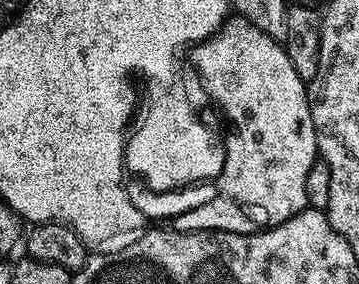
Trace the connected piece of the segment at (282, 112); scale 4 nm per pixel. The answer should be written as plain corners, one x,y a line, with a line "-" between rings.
230,19
209,40
201,41
193,48
192,62
207,95
220,110
221,116
226,121
230,120
230,133
228,129
224,137
226,158
222,173
216,178
216,199
170,219
169,228
178,233
193,233
195,229
256,233
260,229
276,227
292,219
292,215
301,213
307,208
308,171
312,171
314,162
319,160
318,144
312,123
310,100
306,94
307,82
302,81
300,75
296,75
296,67
292,67
292,59
288,59
285,48
264,35
252,23

